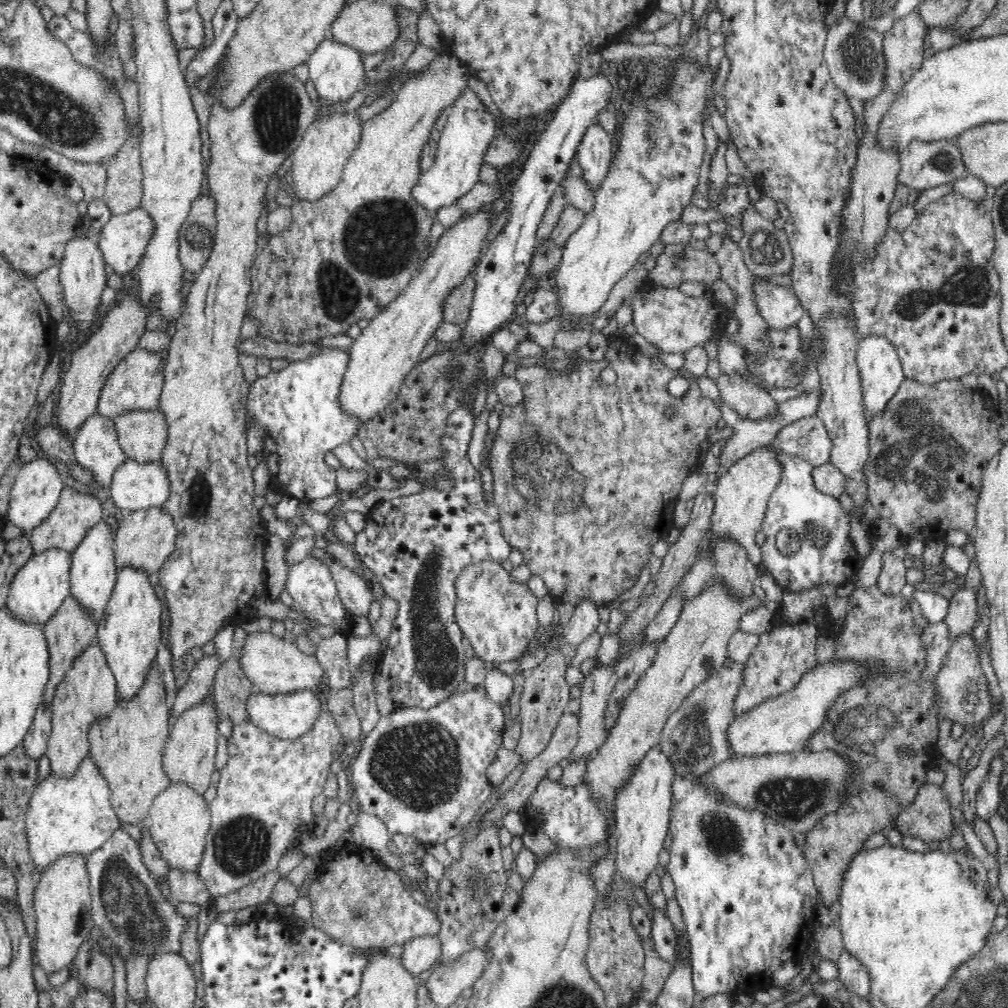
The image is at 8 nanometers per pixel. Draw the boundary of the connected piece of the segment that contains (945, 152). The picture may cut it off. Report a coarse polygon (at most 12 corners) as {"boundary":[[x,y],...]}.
{"boundary":[[913,138],[898,185],[912,199],[969,174],[956,138]]}

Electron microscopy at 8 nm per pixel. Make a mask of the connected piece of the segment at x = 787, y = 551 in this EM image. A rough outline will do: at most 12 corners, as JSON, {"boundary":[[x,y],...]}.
{"boundary":[[782,452],[761,529],[783,590],[854,583],[848,514]]}

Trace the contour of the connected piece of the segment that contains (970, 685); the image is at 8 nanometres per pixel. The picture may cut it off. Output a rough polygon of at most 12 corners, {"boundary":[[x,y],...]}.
{"boundary":[[972,632],[952,641],[932,681],[938,722],[972,726],[994,704]]}

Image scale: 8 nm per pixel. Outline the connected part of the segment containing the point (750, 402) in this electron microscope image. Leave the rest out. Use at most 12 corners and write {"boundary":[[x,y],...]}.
{"boundary":[[721,373],[725,405],[743,418],[770,420],[774,398],[740,375]]}

